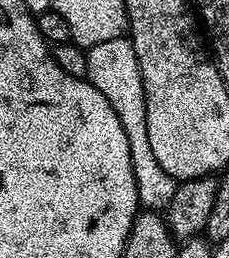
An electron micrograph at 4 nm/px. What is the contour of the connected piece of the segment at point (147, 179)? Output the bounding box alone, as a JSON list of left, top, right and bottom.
[85,38,179,212]

